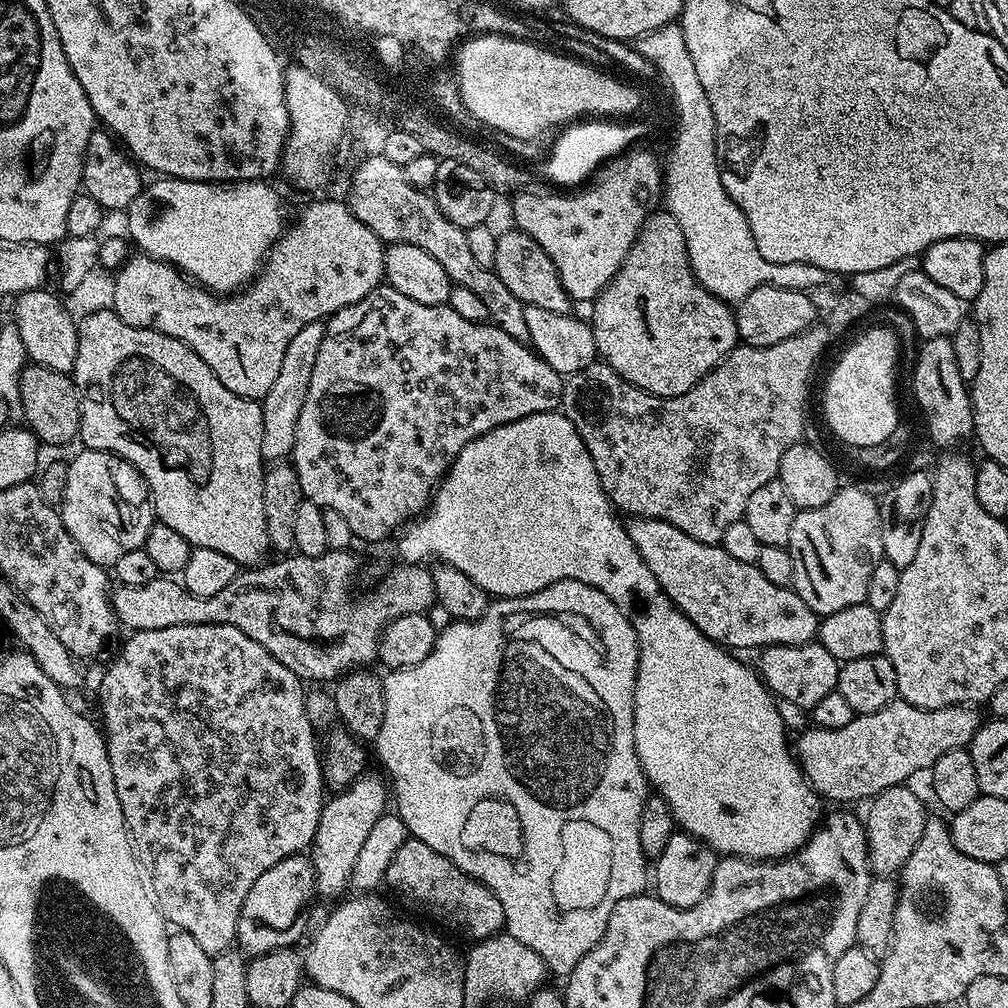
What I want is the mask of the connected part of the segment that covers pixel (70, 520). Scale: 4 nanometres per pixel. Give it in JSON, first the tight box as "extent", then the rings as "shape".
{"extent":[58,448,154,566],"shape":[[[84,448],[73,460],[67,461],[66,494],[61,498],[58,511],[70,538],[90,562],[110,566],[129,550],[143,548],[146,534],[152,529],[154,513],[144,506],[139,512],[124,501],[116,480],[112,477],[114,457],[111,452]]]}

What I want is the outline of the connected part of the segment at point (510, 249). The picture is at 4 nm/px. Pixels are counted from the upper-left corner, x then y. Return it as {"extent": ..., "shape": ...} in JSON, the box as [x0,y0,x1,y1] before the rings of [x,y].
{"extent":[492,230,574,314],"shape":[[[519,230],[511,231],[504,233],[501,231],[496,237],[492,268],[498,274],[498,278],[506,282],[510,294],[514,294],[514,298],[521,300],[524,305],[542,306],[542,310],[554,310],[554,314],[571,313],[574,302],[562,286],[554,262],[550,262],[542,246],[538,246],[538,242],[530,238],[530,234]]]}

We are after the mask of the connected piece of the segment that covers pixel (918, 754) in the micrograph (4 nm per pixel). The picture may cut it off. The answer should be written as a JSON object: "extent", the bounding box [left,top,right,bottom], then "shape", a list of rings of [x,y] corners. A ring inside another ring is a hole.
{"extent":[794,699,982,800],"shape":[[[895,699],[882,710],[871,712],[865,716],[859,714],[852,719],[850,726],[842,726],[842,730],[826,730],[808,726],[794,740],[796,762],[808,779],[808,785],[816,791],[816,795],[828,800],[864,800],[876,796],[882,790],[893,788],[895,784],[904,784],[915,772],[931,769],[942,754],[951,748],[967,748],[972,743],[977,728],[982,723],[977,709],[972,706],[949,706],[938,710],[926,710],[918,706],[910,706],[905,700]]]}

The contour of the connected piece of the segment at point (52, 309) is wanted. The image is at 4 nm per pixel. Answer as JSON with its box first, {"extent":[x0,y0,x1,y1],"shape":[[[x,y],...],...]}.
{"extent":[11,286,78,373],"shape":[[[41,286],[22,292],[15,297],[11,319],[22,338],[22,346],[26,350],[28,360],[33,364],[41,364],[50,370],[71,373],[74,358],[78,354],[78,324],[67,313],[63,299],[47,287]]]}

